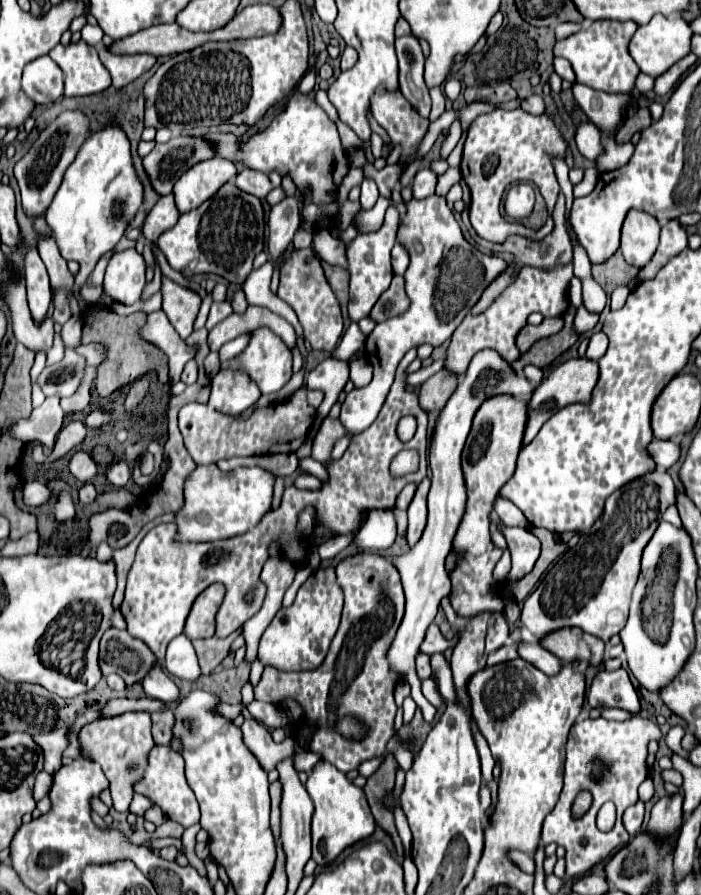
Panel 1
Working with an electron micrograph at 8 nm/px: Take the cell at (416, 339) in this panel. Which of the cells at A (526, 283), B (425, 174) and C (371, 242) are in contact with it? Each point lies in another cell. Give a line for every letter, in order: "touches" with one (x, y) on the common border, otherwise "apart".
A: touches (458, 325)
B: touches (423, 198)
C: touches (397, 230)

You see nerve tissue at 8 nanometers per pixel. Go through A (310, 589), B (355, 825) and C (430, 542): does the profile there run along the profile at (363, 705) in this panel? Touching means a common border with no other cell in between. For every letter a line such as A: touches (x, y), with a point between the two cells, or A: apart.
A: touches (331, 640)
B: touches (333, 765)
C: touches (401, 620)

